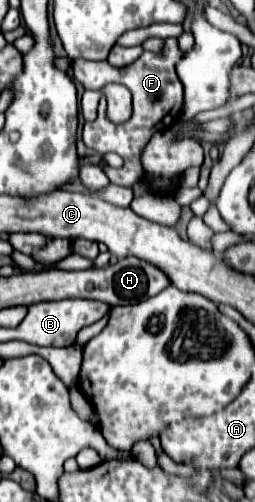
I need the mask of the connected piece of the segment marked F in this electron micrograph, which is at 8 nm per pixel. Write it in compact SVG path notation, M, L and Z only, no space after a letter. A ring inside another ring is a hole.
M167 39L163 53L155 55L151 51L145 51L137 61L125 67L113 67L109 61L87 61L87 59L75 59L73 61L73 75L75 79L85 87L85 89L101 89L107 83L121 83L125 85L131 95L133 95L133 113L125 123L111 123L107 117L107 101L101 97L99 101L99 115L93 123L85 123L85 133L83 141L87 147L99 151L99 153L117 153L123 157L125 165L121 169L111 169L109 165L101 163L105 169L107 177L115 185L131 187L137 179L143 175L141 167L141 153L143 147L149 143L151 135L161 129L169 129L175 121L175 117L181 117L181 107L183 107L183 83L179 81L175 73L175 65L183 59L183 51L179 49L177 39ZM165 117L167 117L167 127L165 127Z

